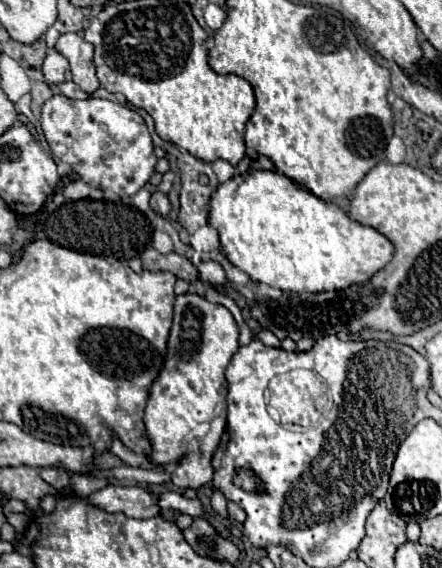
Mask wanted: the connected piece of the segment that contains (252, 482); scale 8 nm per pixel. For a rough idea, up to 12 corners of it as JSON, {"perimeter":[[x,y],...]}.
{"perimeter":[[238,470],[234,484],[244,490],[258,490],[258,480],[250,470]]}

